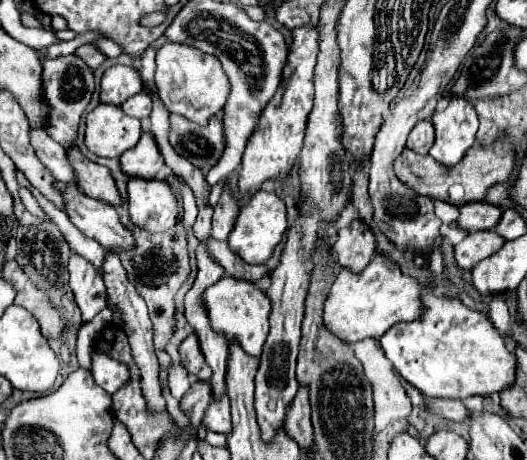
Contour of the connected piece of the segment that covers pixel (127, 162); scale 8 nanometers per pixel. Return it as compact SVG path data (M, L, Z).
M144 132L140 142L120 156L120 168L128 178L152 180L164 166L164 158L150 132Z

